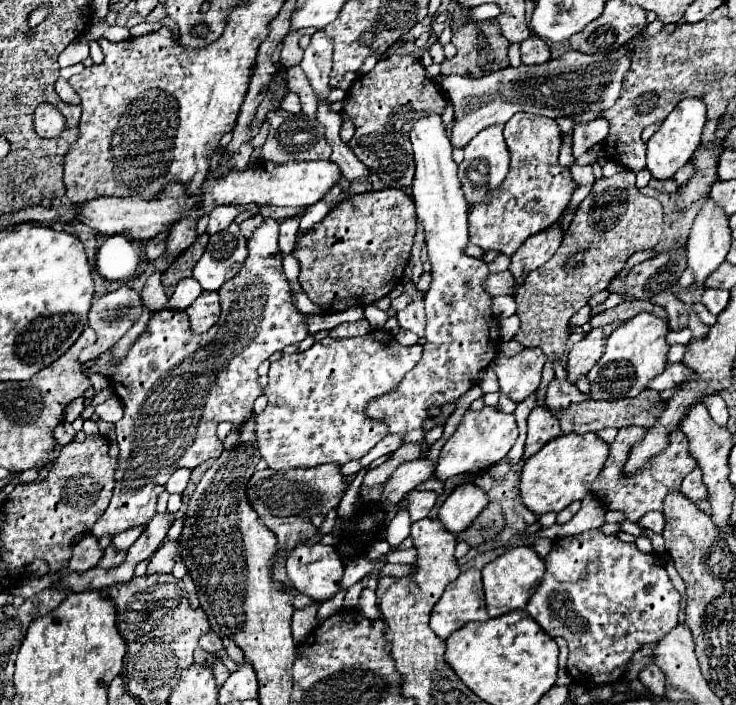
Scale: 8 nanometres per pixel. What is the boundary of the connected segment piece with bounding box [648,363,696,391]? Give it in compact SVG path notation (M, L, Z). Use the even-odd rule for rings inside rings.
M668 363L664 373L654 377L650 383L648 383L648 389L656 389L656 391L666 391L668 387L676 387L688 379L692 379L696 373L686 367L684 363Z

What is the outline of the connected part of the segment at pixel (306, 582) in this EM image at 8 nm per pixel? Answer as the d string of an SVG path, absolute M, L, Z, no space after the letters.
M300 543L286 559L286 571L298 593L322 603L340 591L344 563L328 545Z

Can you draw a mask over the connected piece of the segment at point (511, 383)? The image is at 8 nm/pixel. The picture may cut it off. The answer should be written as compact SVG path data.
M524 349L514 357L498 355L496 361L492 361L492 369L498 375L500 381L500 393L508 395L512 401L520 403L528 395L532 395L542 379L542 367L544 367L544 353L542 349Z

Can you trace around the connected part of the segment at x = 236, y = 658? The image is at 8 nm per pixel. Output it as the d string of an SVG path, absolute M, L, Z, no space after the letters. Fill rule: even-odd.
M224 637L222 639L222 643L224 643L224 647L226 647L226 653L228 653L228 657L234 661L234 663L238 663L238 665L242 665L244 661L246 661L246 657L244 657L244 653L232 643L232 641L228 641L228 637Z

